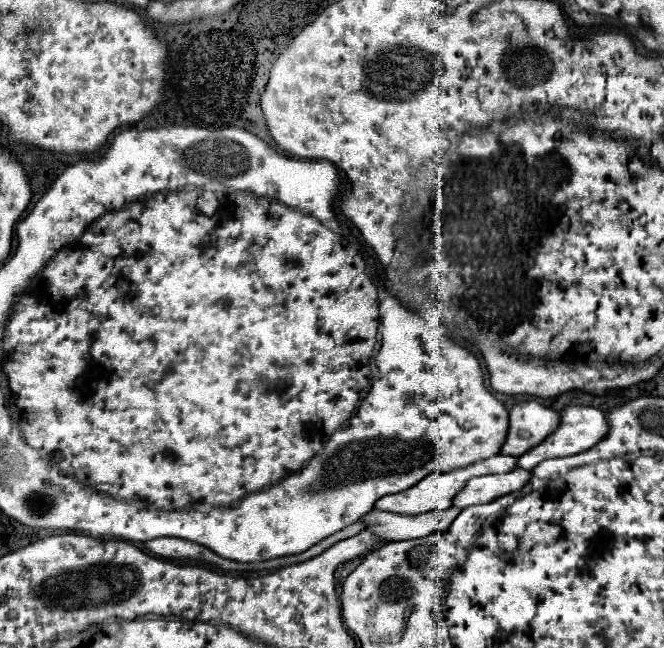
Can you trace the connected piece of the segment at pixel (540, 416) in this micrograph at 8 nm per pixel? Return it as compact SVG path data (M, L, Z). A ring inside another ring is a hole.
M536 400L520 402L510 410L508 438L500 452L522 456L530 448L544 442L556 430L556 426L560 426L558 412Z

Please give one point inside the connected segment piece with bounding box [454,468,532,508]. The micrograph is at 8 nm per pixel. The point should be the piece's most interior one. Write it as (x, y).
(482, 490)

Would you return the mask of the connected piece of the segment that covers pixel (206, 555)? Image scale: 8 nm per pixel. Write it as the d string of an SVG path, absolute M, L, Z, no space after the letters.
M360 520L360 522L354 522L352 526L346 526L344 530L340 530L340 534L332 534L332 538L324 538L324 542L318 542L316 546L312 546L312 550L306 550L302 554L294 554L294 556L284 556L284 558L276 558L276 560L264 560L264 562L250 562L250 564L242 564L242 562L228 562L224 558L220 558L218 554L212 554L212 550L204 550L204 546L196 546L196 542L184 542L180 538L156 538L152 542L146 542L146 548L154 554L154 556L160 556L164 560L174 560L174 562L196 562L196 564L206 564L206 566L212 566L216 570L224 570L224 572L258 572L258 570L274 570L274 568L284 568L284 566L290 566L290 564L298 564L298 562L304 562L304 560L310 560L318 554L322 554L324 550L328 550L330 546L334 546L336 542L344 540L344 538L352 538L356 536L358 532L362 532L366 528L366 522Z

